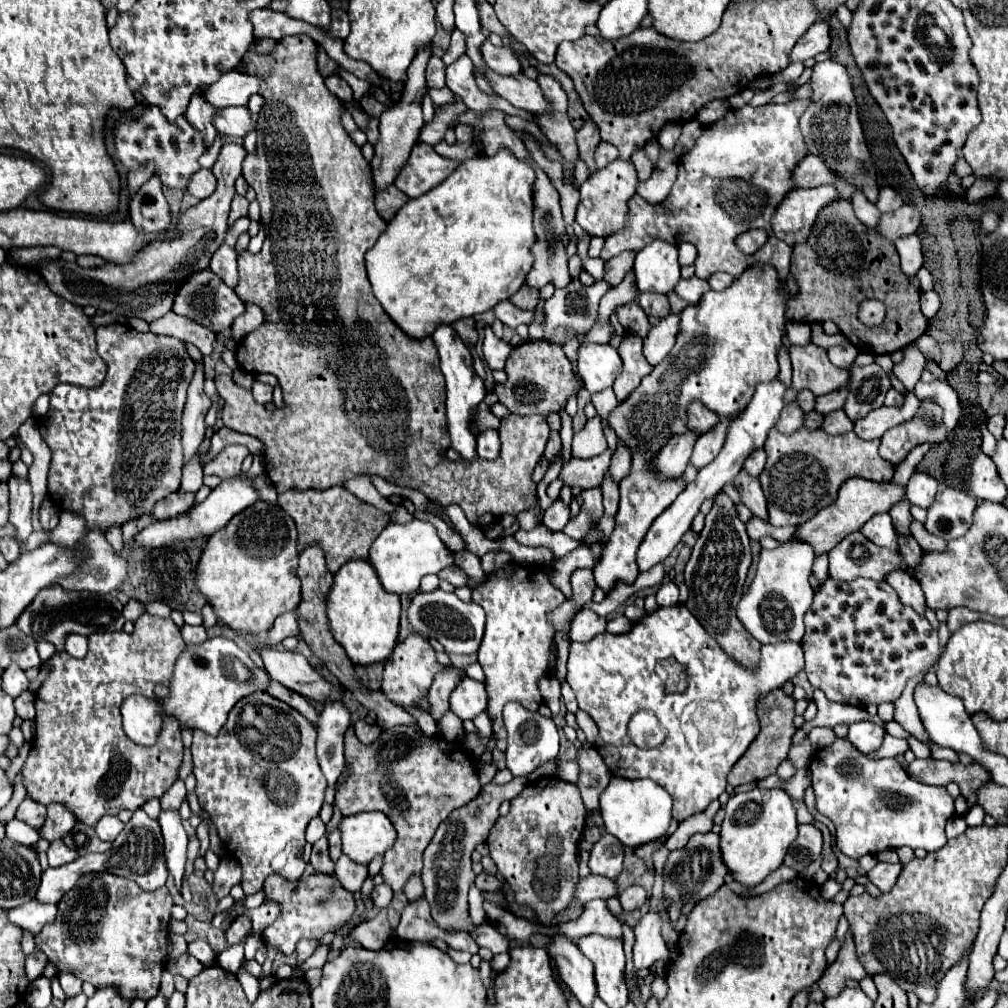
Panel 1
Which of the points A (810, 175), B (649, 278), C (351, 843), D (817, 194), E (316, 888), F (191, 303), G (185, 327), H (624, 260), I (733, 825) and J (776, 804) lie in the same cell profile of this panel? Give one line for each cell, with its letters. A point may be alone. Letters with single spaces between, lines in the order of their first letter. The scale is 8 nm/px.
A
B
C
D
E
F
G
H
I J

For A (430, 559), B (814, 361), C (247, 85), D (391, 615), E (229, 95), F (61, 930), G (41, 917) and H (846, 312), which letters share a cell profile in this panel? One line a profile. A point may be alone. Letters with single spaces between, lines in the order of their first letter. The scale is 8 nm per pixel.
A
B
C E
D
F
G
H

